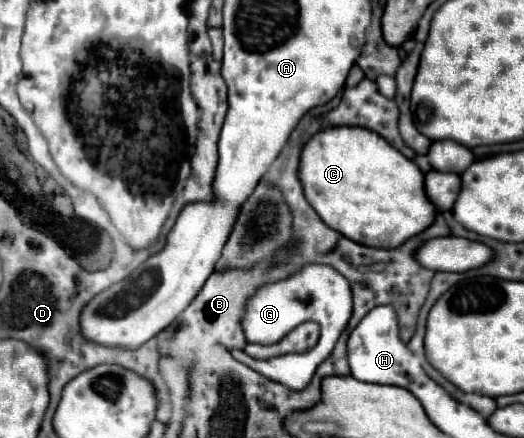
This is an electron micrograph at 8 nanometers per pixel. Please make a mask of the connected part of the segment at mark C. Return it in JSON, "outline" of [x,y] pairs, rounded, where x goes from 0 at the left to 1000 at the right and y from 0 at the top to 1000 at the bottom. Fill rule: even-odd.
{"outline":[[[622,290],[599,308],[573,345],[569,409],[576,418],[584,459],[626,518],[702,564],[760,564],[828,505],[832,473],[809,441],[809,395],[725,308],[714,308],[714,299],[698,299],[691,290]]]}

